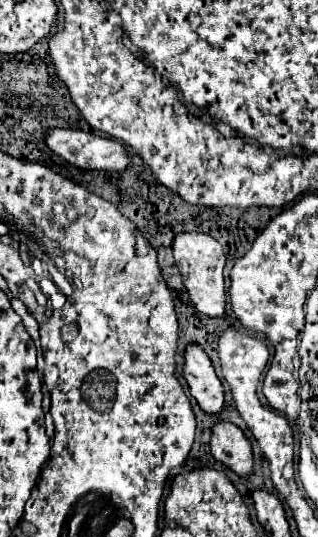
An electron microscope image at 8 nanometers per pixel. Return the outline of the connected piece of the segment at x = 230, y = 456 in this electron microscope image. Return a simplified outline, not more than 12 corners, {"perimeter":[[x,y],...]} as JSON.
{"perimeter":[[233,422],[211,426],[211,454],[249,476],[251,444]]}

